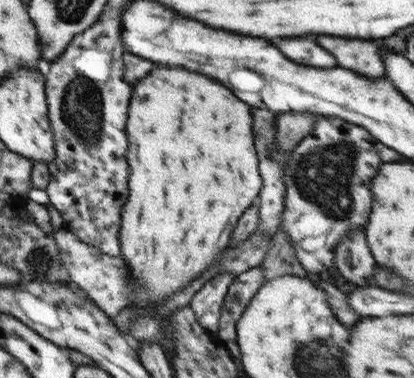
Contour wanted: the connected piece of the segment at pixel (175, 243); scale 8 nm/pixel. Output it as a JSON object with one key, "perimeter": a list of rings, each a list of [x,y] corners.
{"perimeter":[[[176,66],[154,68],[132,87],[132,102],[129,103],[125,128],[129,142],[126,158],[131,171],[128,200],[121,212],[120,256],[128,264],[131,274],[128,286],[135,293],[134,302],[129,306],[140,308],[132,323],[134,326],[130,327],[132,334],[140,342],[148,338],[151,343],[152,340],[158,342],[165,351],[168,340],[158,338],[170,336],[168,332],[164,334],[164,326],[162,322],[156,322],[154,312],[148,314],[149,308],[174,294],[170,290],[180,290],[214,264],[214,256],[218,257],[230,242],[230,232],[236,222],[240,222],[238,218],[257,203],[263,178],[254,148],[252,110],[226,86]]]}

